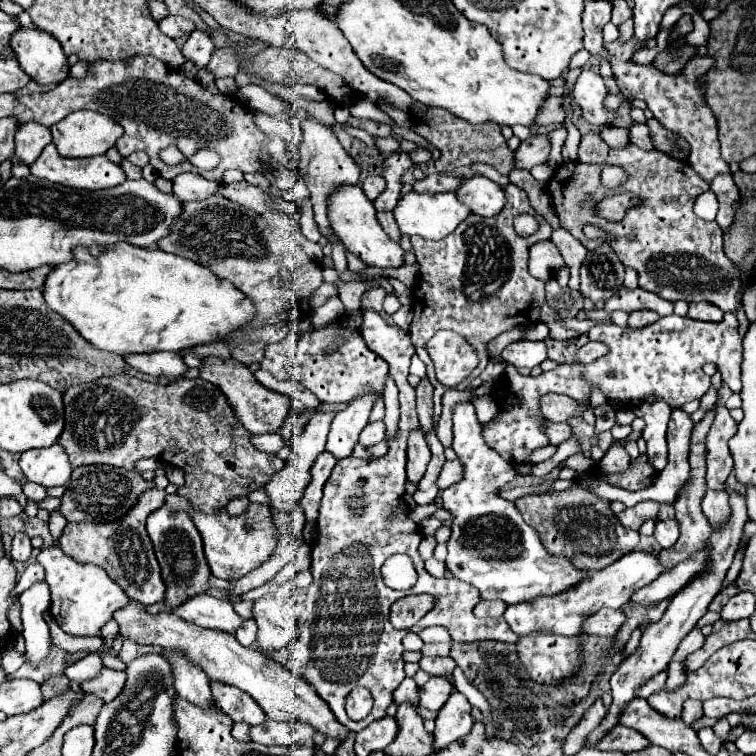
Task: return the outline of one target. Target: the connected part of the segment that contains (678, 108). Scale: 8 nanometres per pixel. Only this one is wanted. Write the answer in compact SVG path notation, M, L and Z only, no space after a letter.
M708 55L706 57L694 57L686 63L686 67L682 69L682 73L678 77L668 77L666 73L654 69L652 65L636 65L630 61L616 61L614 57L610 59L614 79L620 85L620 93L628 99L632 99L632 97L642 99L648 105L648 109L654 113L654 117L666 129L670 129L672 133L676 133L688 141L688 145L690 145L688 163L708 183L716 175L730 173L728 163L720 157L720 143L718 143L718 129L716 129L714 115L704 101L702 89L696 83L696 79L700 75L704 75L712 67L712 63L714 61L710 61Z

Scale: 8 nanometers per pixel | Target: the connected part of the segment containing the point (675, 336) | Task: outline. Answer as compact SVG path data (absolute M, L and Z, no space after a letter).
M724 313L720 323L668 315L642 329L620 327L614 323L596 325L588 330L587 335L590 340L602 341L610 353L592 363L560 365L538 377L524 377L514 365L506 365L504 385L500 391L494 391L500 411L492 421L484 423L482 437L486 445L492 447L504 461L510 461L510 465L524 463L524 459L528 459L536 449L548 445L544 425L550 421L540 409L540 399L546 393L560 393L572 399L588 401L596 387L604 391L610 403L622 409L642 403L648 395L654 395L658 401L666 401L672 409L678 409L688 401L700 399L706 389L710 389L710 377L704 375L702 365L716 359L724 363L730 363L732 359L732 387L736 393L740 391L742 339L738 335L738 319L734 313Z

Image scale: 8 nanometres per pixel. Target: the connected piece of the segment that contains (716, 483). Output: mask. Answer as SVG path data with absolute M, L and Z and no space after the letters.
M720 405L716 409L716 419L706 437L706 483L710 489L724 489L724 481L732 471L732 457L728 451L728 439L736 433L738 423L730 417L730 411Z

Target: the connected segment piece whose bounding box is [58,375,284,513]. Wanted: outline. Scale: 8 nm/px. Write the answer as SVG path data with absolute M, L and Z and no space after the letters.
M128 375L100 377L92 383L74 385L64 391L64 431L58 443L66 449L72 467L104 463L122 469L134 469L134 461L142 457L156 457L162 463L180 467L186 471L186 487L178 493L190 497L192 505L204 513L216 513L226 507L238 495L248 495L250 491L266 485L274 473L284 467L278 455L262 453L250 445L250 433L238 421L234 409L226 401L226 395L212 383L196 377L180 377L170 385L150 383Z

